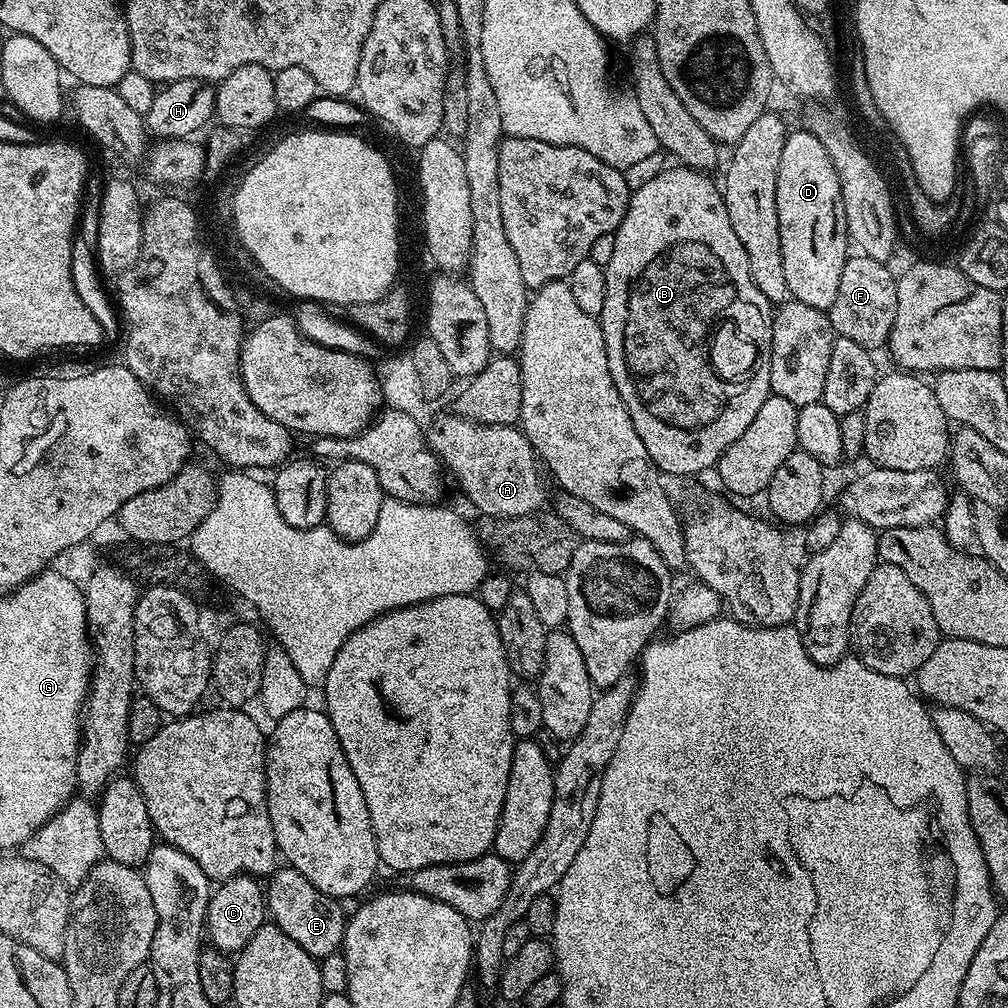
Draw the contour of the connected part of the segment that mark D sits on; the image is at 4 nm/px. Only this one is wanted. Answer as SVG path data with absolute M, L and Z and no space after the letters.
M811 130L789 131L782 146L782 158L778 158L778 234L782 238L782 271L786 274L786 286L791 299L806 302L806 306L828 309L838 298L838 282L842 278L842 266L850 255L850 237L843 212L837 165Z

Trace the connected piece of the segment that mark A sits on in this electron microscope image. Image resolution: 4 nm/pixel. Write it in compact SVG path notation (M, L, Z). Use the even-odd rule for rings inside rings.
M451 414L452 416L440 416L433 422L429 428L426 428L426 447L432 452L433 456L440 462L450 475L456 479L458 487L464 491L464 496L473 504L474 507L480 511L481 517L496 517L498 519L510 519L515 516L530 515L532 513L539 513L545 507L544 504L544 480L540 477L542 473L541 465L538 463L538 457L532 450L532 443L524 437L523 431L519 427L510 424L475 424L473 420L466 420L458 414Z

